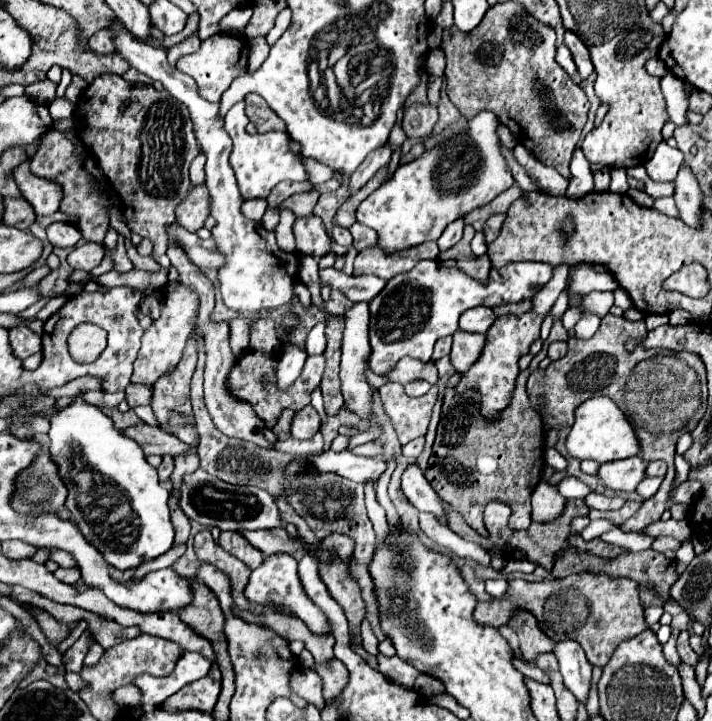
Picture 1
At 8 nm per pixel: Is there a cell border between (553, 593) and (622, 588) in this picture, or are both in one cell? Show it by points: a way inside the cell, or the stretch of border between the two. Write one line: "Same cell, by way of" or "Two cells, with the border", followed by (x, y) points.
Same cell, by way of (587, 592)

